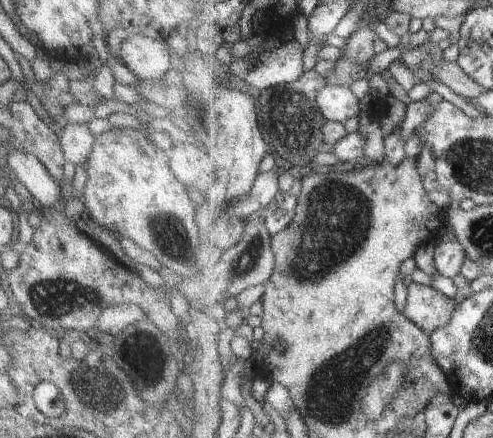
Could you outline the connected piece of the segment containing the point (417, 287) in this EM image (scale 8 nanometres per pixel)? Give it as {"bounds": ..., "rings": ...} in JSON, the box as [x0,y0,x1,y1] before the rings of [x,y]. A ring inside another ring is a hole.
{"bounds":[403,282,457,334],"rings":[[[407,282],[406,286],[408,294],[403,312],[407,318],[427,334],[450,324],[457,309],[455,298],[448,298],[429,285]]]}

